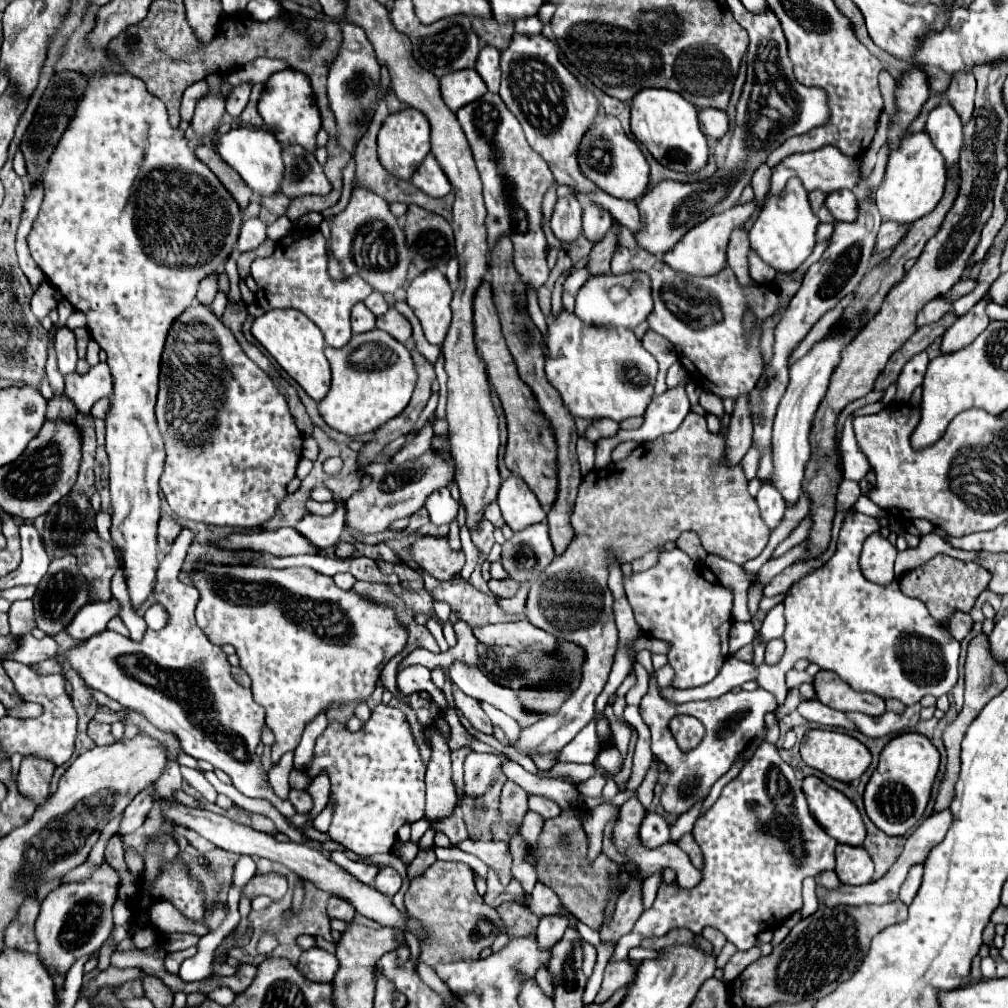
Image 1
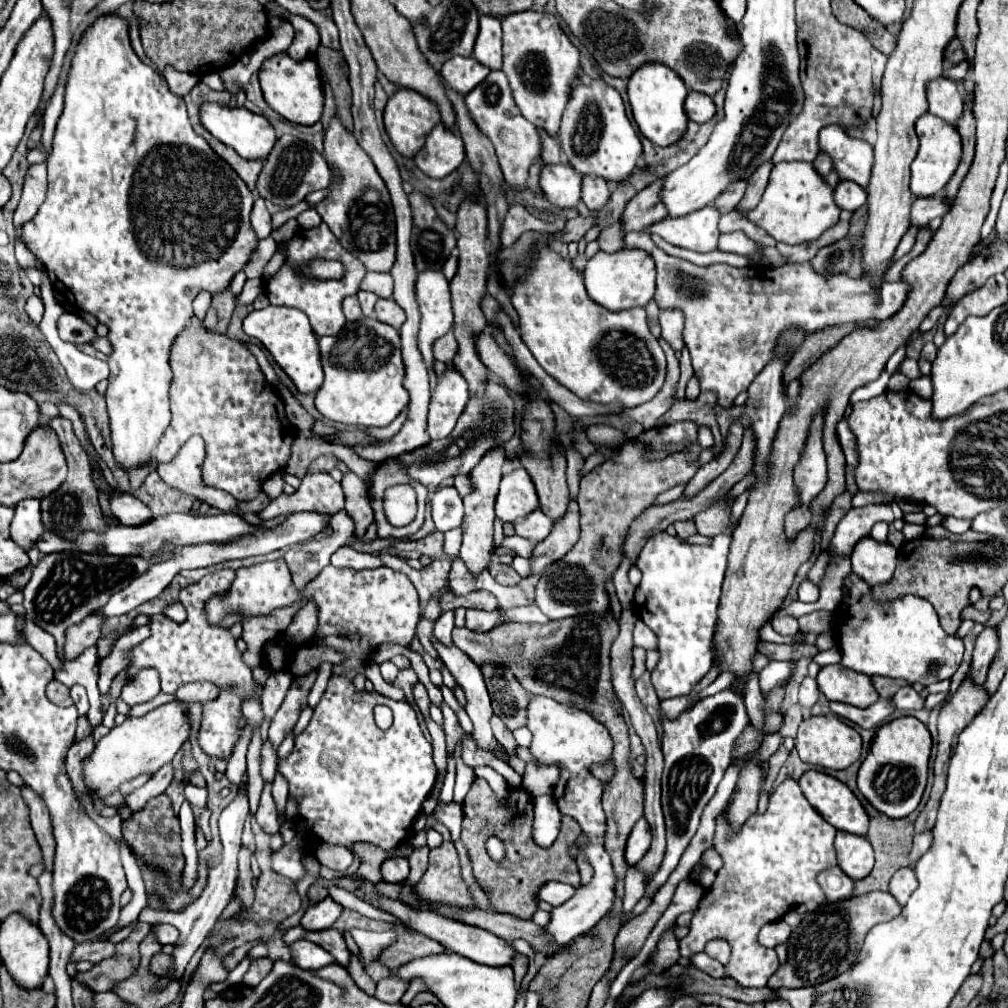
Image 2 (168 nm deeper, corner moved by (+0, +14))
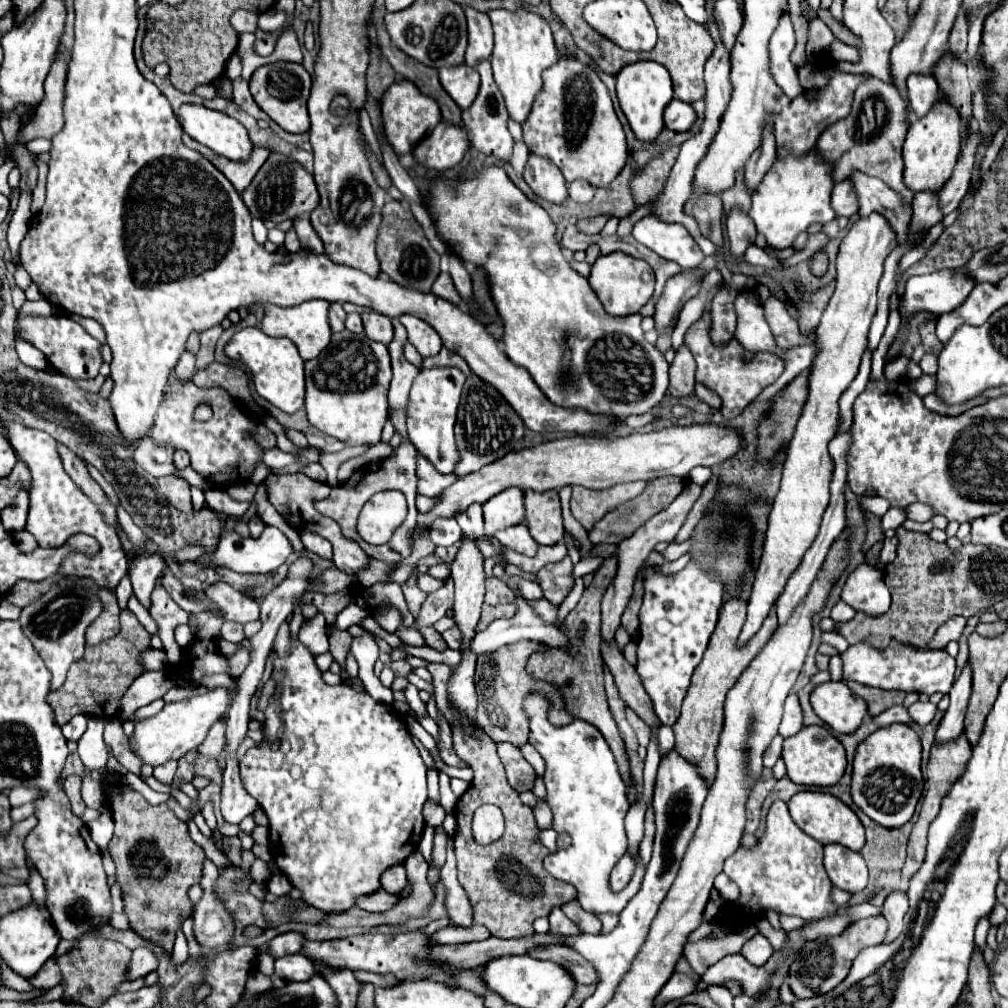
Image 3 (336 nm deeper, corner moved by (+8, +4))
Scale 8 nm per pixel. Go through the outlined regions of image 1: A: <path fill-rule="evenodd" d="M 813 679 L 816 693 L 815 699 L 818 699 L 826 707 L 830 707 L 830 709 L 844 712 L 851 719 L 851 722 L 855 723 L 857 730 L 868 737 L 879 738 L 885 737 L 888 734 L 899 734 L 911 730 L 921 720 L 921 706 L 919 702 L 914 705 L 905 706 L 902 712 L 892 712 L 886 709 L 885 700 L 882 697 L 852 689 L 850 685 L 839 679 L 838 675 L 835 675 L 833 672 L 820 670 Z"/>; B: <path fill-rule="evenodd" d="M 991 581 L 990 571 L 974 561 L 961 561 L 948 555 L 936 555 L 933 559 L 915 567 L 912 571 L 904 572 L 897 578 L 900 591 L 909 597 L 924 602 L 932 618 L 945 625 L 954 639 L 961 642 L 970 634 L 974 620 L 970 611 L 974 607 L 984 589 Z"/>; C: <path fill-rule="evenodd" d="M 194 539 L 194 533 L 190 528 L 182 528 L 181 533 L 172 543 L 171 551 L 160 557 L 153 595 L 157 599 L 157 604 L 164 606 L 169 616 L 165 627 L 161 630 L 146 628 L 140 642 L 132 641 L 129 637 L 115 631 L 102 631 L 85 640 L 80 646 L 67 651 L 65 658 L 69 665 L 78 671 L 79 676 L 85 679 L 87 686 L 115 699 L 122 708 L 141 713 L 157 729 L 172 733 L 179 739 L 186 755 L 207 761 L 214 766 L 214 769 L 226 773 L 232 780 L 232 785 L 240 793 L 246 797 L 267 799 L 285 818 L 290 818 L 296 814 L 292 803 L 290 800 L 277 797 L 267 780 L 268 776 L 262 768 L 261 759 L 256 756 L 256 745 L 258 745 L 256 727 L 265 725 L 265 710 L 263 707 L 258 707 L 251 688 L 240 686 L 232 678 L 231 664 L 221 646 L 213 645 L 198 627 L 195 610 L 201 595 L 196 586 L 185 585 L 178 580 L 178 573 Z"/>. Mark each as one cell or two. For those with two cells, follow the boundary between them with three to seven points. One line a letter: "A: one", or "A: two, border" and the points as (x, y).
A: two, border (887, 710), (877, 715), (850, 711), (845, 714)
B: two, border (968, 613), (957, 610), (944, 624)
C: one

